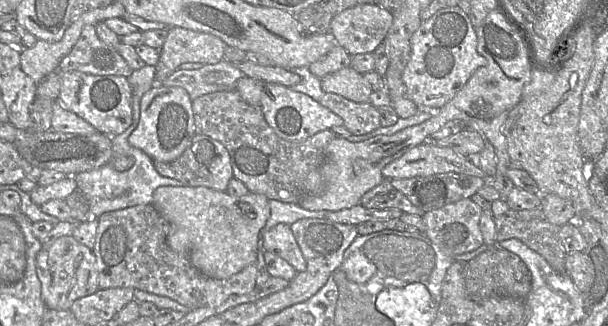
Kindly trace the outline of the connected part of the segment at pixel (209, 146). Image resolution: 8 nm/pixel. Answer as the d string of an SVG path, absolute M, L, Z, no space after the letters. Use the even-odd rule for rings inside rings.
M195 134L183 153L174 161L153 161L153 164L160 175L176 179L183 186L203 186L217 191L226 191L229 181L234 177L227 149L221 142L207 135Z

